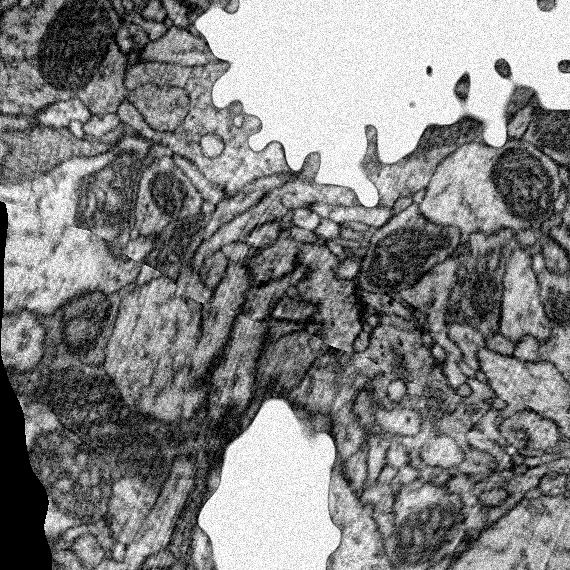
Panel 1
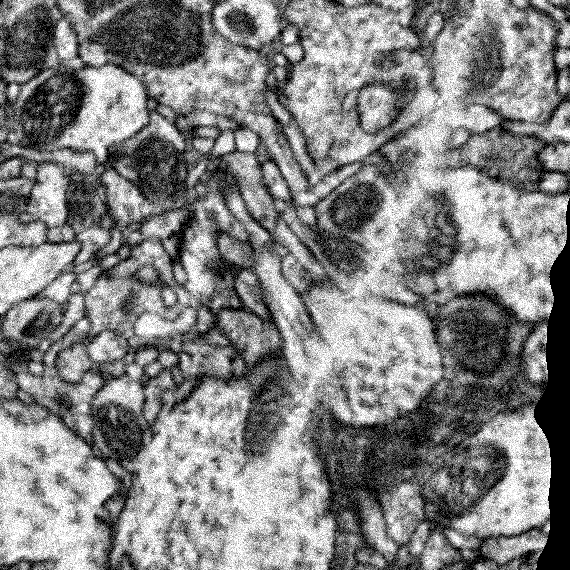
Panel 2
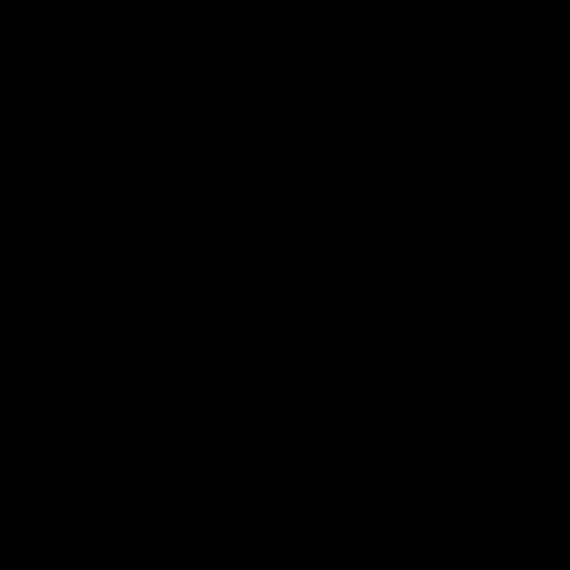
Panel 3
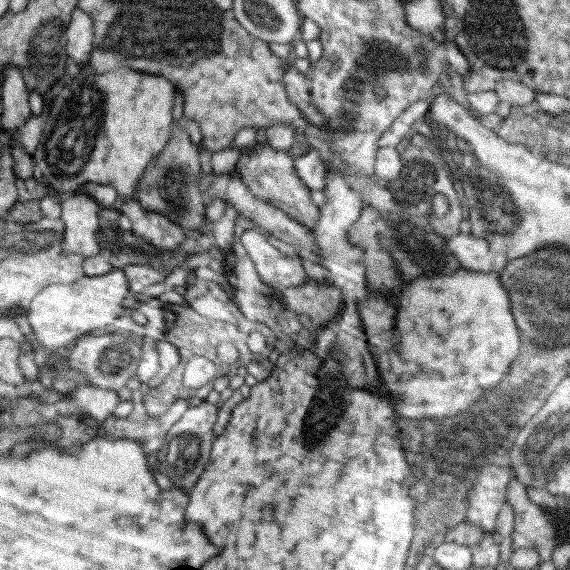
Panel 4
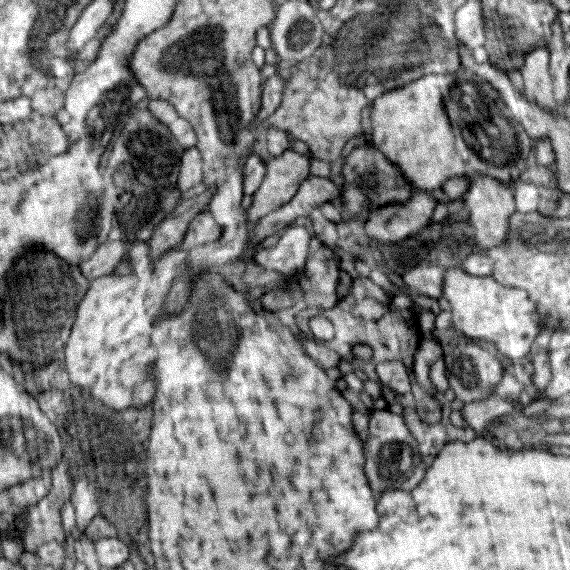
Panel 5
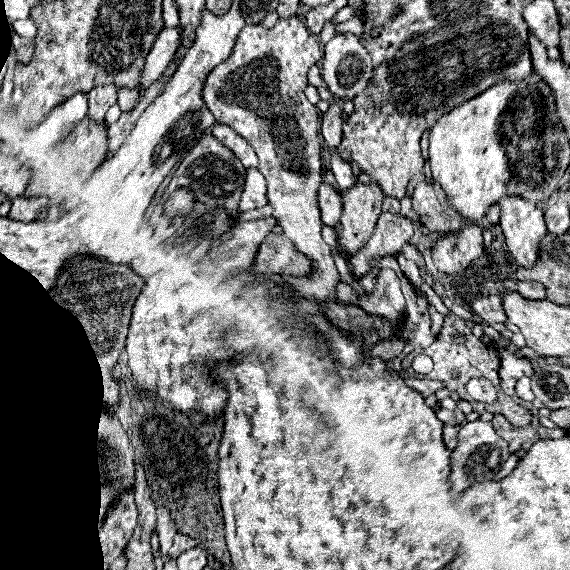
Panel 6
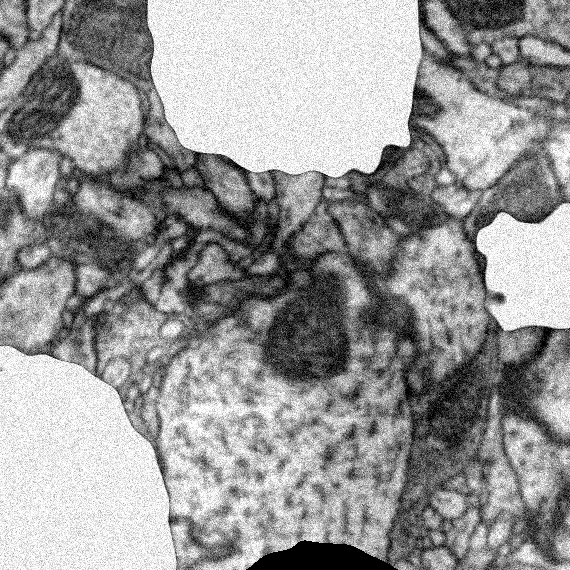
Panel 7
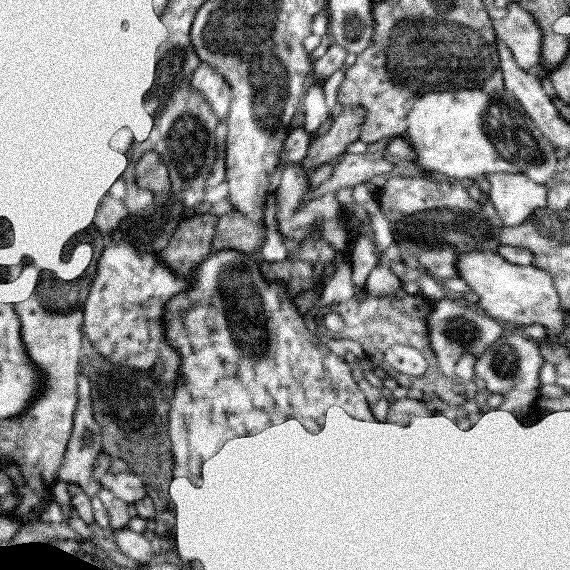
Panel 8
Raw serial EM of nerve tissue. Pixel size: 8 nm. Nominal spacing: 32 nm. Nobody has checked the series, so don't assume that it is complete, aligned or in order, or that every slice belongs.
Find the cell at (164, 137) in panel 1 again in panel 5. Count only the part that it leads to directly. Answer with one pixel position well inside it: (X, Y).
(203, 59)

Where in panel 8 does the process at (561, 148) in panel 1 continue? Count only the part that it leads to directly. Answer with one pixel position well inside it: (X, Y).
(550, 11)

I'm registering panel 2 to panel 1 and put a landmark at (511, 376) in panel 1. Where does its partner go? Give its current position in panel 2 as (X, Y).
(40, 264)

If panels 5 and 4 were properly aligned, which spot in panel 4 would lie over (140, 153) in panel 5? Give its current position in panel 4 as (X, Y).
(422, 182)

